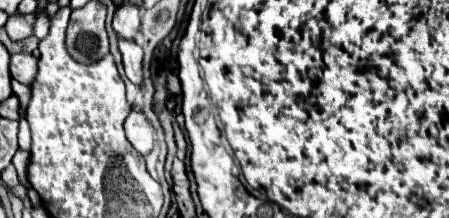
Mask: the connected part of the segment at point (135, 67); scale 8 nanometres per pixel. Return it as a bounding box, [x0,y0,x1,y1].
[119,38,143,86]

